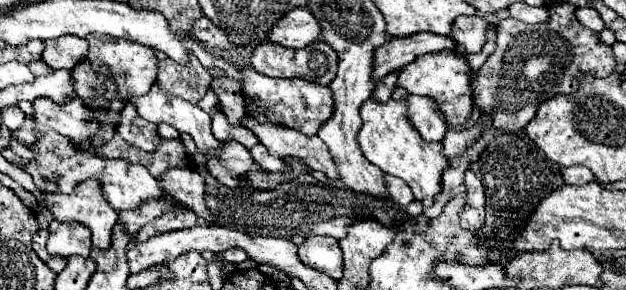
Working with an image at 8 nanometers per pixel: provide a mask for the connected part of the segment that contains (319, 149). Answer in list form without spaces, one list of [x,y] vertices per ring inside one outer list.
[[[245,117],[245,125],[257,135],[257,139],[269,147],[275,157],[293,157],[301,161],[311,171],[321,171],[333,181],[339,181],[341,175],[335,167],[335,161],[325,147],[325,143],[315,135],[307,137],[289,127],[277,127],[273,123],[259,123],[255,117]]]

